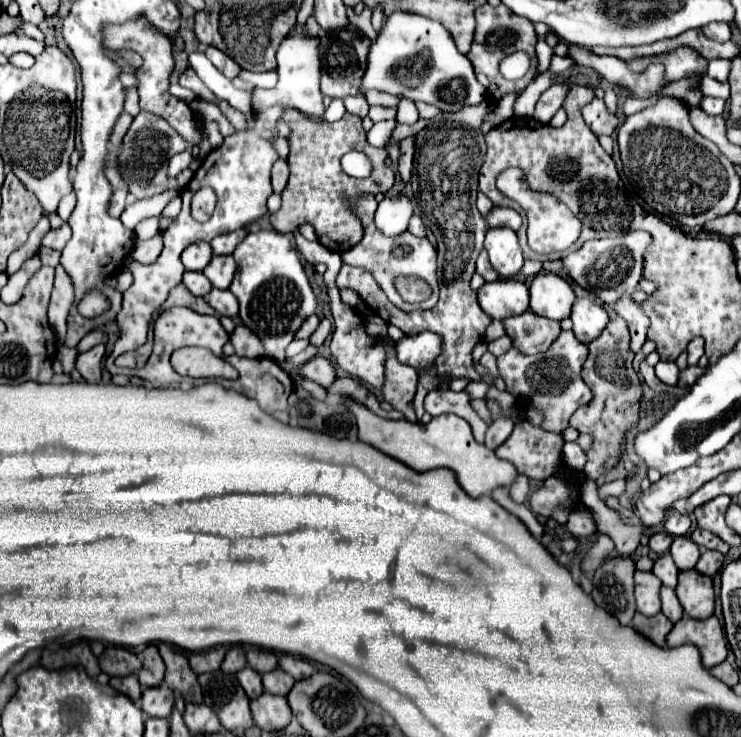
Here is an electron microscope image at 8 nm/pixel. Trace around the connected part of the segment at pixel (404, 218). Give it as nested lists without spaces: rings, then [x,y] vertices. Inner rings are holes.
[[[400,192],[394,196],[386,196],[376,210],[376,226],[386,236],[398,236],[408,228],[408,220],[412,216],[410,198]]]

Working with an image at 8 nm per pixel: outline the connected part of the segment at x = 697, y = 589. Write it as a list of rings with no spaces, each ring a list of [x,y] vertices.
[[[684,570],[678,576],[676,596],[684,612],[692,618],[704,620],[714,612],[714,584],[710,576],[696,570]]]

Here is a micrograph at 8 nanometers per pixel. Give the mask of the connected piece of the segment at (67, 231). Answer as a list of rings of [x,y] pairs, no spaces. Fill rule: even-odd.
[[[67,222],[58,229],[51,229],[42,239],[42,246],[52,250],[62,251],[68,240],[71,238],[72,231]]]

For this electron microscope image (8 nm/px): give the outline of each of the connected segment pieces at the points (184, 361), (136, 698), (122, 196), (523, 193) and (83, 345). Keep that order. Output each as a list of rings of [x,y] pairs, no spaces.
[[[180,348],[172,354],[172,368],[182,376],[192,378],[238,378],[238,372],[226,362],[218,360],[204,348]]]
[[[136,674],[124,676],[124,678],[110,678],[110,686],[112,686],[114,690],[120,690],[124,696],[130,696],[134,704],[140,702],[142,688],[140,688],[140,682],[138,682]]]
[[[122,186],[122,188],[116,188],[114,194],[112,194],[112,216],[120,216],[124,206],[126,206],[126,196],[128,196],[128,190]]]
[[[508,168],[497,177],[496,186],[504,196],[518,202],[528,218],[528,246],[538,254],[550,254],[570,248],[580,236],[580,220],[568,210],[568,206],[548,192],[536,192],[528,186],[528,180],[520,168]]]
[[[92,330],[88,332],[80,342],[78,342],[78,352],[84,352],[84,350],[90,350],[94,348],[96,344],[106,344],[106,334],[102,330]]]

